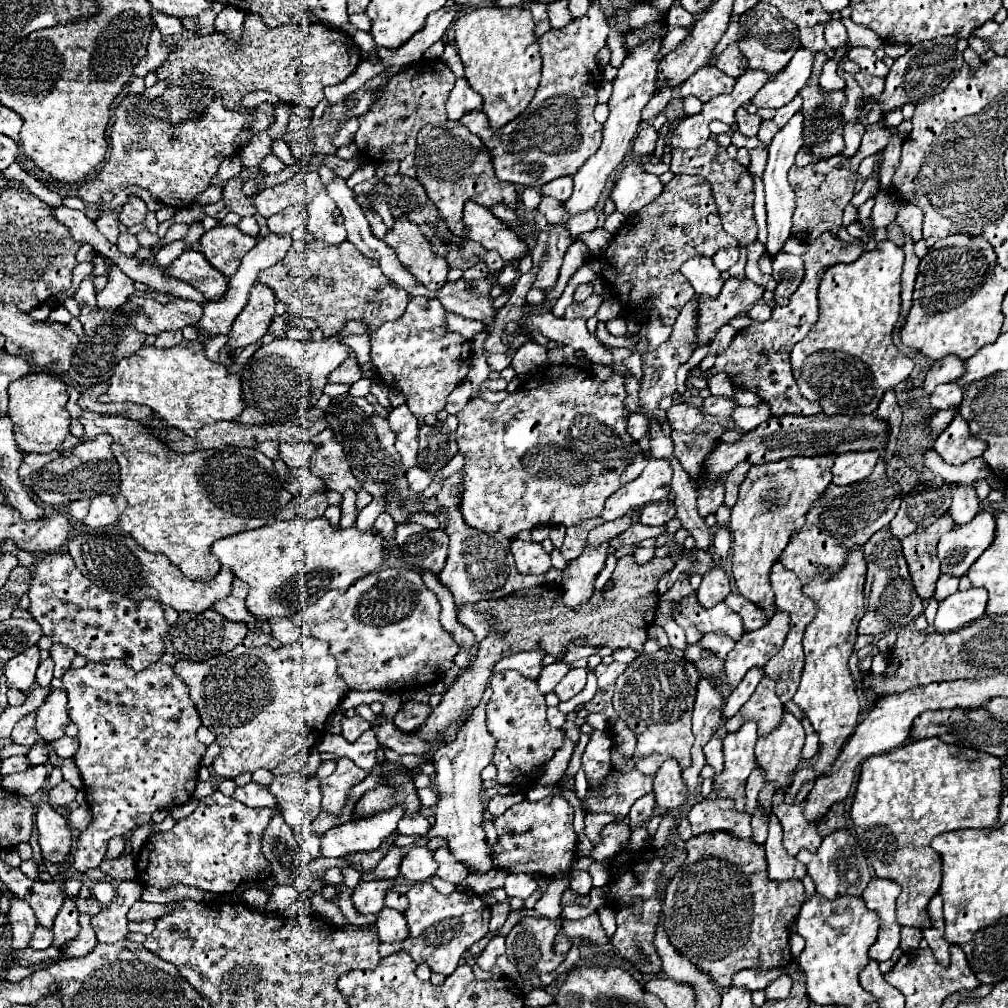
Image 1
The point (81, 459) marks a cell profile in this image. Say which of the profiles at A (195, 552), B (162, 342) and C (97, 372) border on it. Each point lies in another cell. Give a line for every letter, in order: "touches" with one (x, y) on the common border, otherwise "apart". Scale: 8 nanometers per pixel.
A: touches (111, 452)
B: apart
C: apart

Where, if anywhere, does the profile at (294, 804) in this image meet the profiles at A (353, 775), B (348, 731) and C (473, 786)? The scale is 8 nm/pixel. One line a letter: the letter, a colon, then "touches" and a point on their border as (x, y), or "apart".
A: touches (321, 795)
B: apart
C: apart

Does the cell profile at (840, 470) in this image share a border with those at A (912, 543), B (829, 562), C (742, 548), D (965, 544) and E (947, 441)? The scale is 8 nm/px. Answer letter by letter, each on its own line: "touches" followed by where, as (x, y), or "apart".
A: apart
B: touches (857, 481)
C: touches (831, 467)
D: apart
E: apart

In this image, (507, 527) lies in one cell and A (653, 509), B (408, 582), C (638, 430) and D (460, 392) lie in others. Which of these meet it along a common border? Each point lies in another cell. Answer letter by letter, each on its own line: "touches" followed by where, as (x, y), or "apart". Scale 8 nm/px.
A: apart
B: apart
C: touches (627, 431)
D: touches (464, 406)

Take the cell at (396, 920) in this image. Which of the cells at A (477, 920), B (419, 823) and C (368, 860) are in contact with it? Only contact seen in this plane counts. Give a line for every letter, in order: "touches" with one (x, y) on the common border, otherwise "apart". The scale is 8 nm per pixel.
A: touches (407, 933)
B: apart
C: apart

